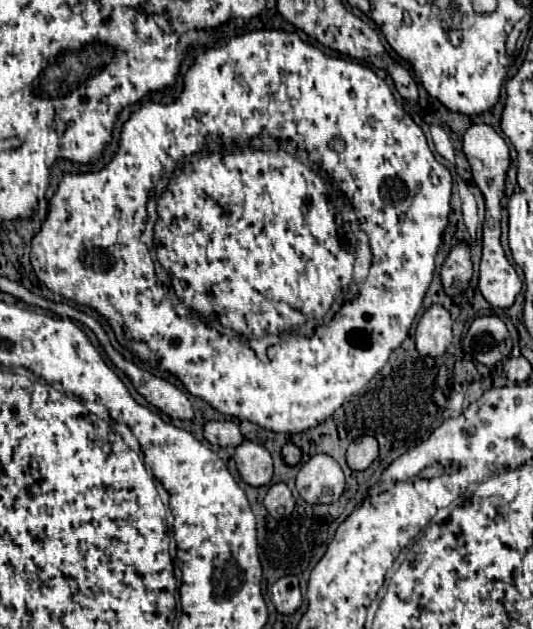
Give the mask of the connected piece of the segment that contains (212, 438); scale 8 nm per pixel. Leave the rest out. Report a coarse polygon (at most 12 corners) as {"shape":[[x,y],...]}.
{"shape":[[207,421],[205,439],[219,447],[243,441],[233,421]]}

